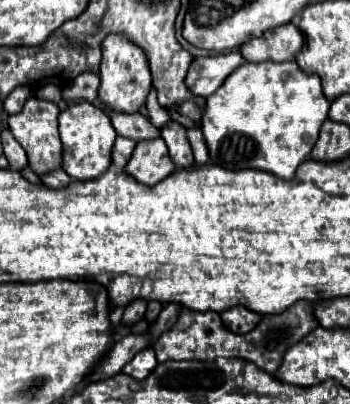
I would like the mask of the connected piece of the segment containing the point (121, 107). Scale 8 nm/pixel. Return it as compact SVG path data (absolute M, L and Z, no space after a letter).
M108 35L102 41L102 65L100 65L100 89L98 89L100 103L114 113L140 113L142 107L146 105L150 89L152 89L152 79L144 51L122 35Z

